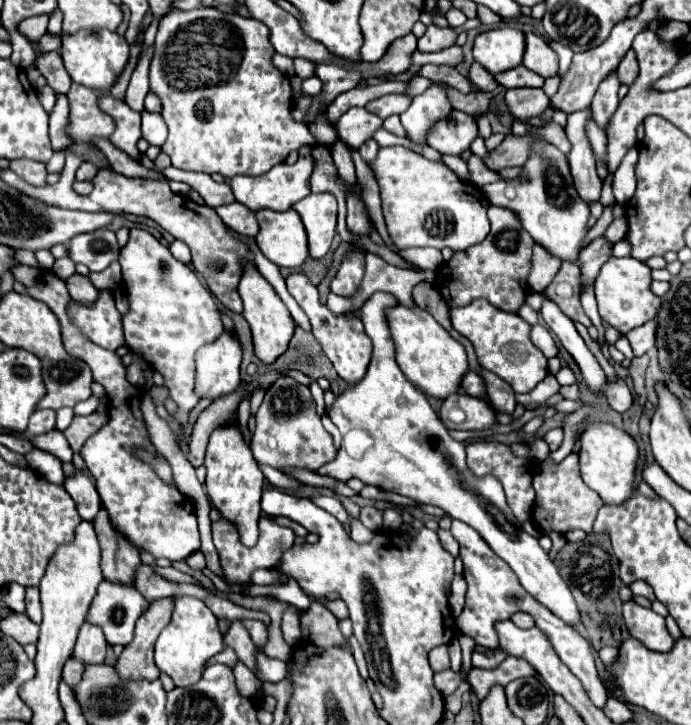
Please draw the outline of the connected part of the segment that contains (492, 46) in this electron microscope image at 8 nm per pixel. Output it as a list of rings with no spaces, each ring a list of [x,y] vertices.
[[[494,28],[474,40],[474,60],[490,74],[500,74],[522,64],[524,32],[516,28]]]

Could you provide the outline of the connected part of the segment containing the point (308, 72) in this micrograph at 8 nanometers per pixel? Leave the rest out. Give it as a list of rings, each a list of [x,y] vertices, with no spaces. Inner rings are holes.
[[[296,58],[294,60],[294,72],[304,80],[304,78],[310,78],[314,76],[316,72],[316,64],[314,62],[308,62],[306,58]]]

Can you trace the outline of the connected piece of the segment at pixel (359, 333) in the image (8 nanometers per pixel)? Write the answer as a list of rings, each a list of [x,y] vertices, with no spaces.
[[[290,274],[286,278],[286,286],[288,286],[288,292],[294,296],[294,300],[298,302],[298,306],[310,318],[312,334],[318,340],[318,344],[322,346],[324,354],[334,364],[334,370],[338,372],[338,376],[348,384],[358,384],[364,378],[366,368],[370,364],[370,356],[372,356],[372,342],[366,336],[360,318],[344,318],[344,316],[330,314],[330,310],[320,302],[320,294],[318,294],[316,286],[304,274]]]

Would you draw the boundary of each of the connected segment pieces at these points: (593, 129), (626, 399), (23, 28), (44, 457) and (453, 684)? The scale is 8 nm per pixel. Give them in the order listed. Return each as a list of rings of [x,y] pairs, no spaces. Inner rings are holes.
[[[588,122],[586,126],[586,132],[588,132],[588,138],[590,138],[590,144],[594,148],[594,154],[602,160],[602,164],[606,164],[606,144],[608,144],[608,138],[604,134],[602,128],[596,126],[596,122]]]
[[[618,380],[616,384],[606,384],[604,391],[610,406],[621,414],[633,404],[633,395],[622,380]]]
[[[47,15],[32,16],[32,18],[22,20],[18,24],[17,29],[24,36],[28,36],[32,40],[38,40],[40,36],[43,36],[47,32],[48,22],[49,16]]]
[[[34,448],[32,452],[26,454],[26,460],[28,460],[28,464],[30,464],[32,470],[40,472],[40,474],[42,474],[44,478],[48,478],[52,484],[58,484],[58,486],[64,484],[62,462],[60,462],[56,456],[52,456],[52,454],[44,452],[44,450]]]
[[[462,650],[462,668],[460,672],[454,672],[452,668],[444,670],[444,672],[438,672],[434,674],[434,686],[442,692],[442,694],[454,694],[456,688],[468,678],[468,672],[472,668],[472,662],[470,662],[470,650]]]

